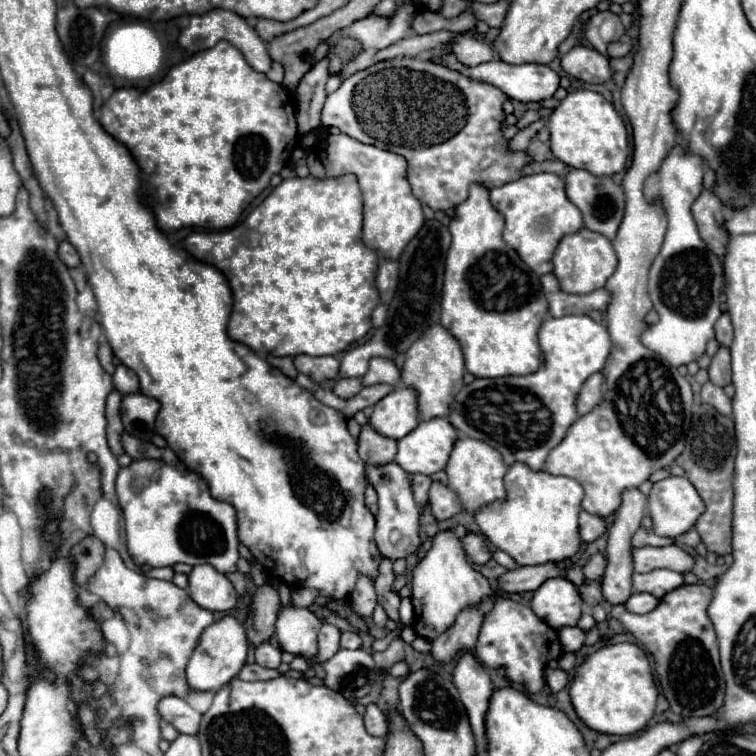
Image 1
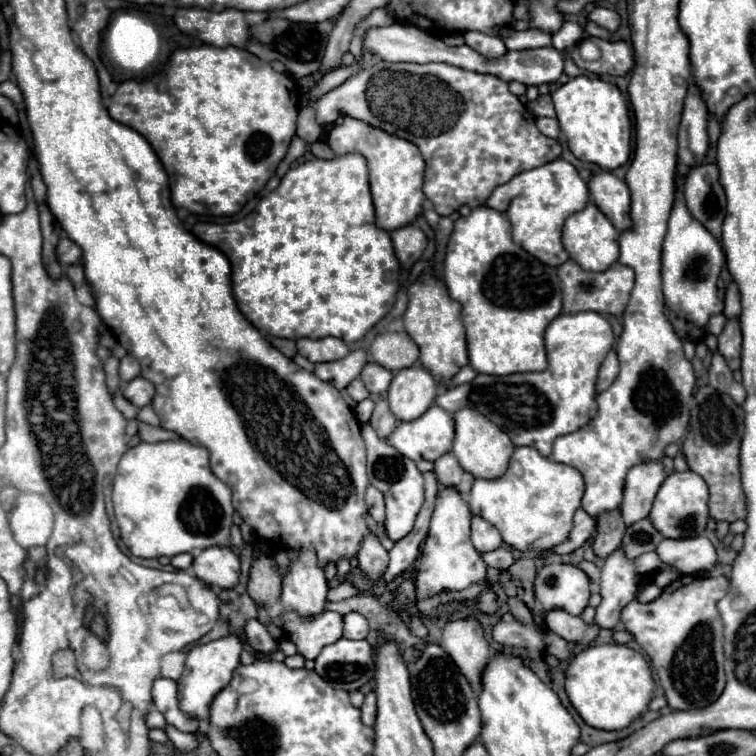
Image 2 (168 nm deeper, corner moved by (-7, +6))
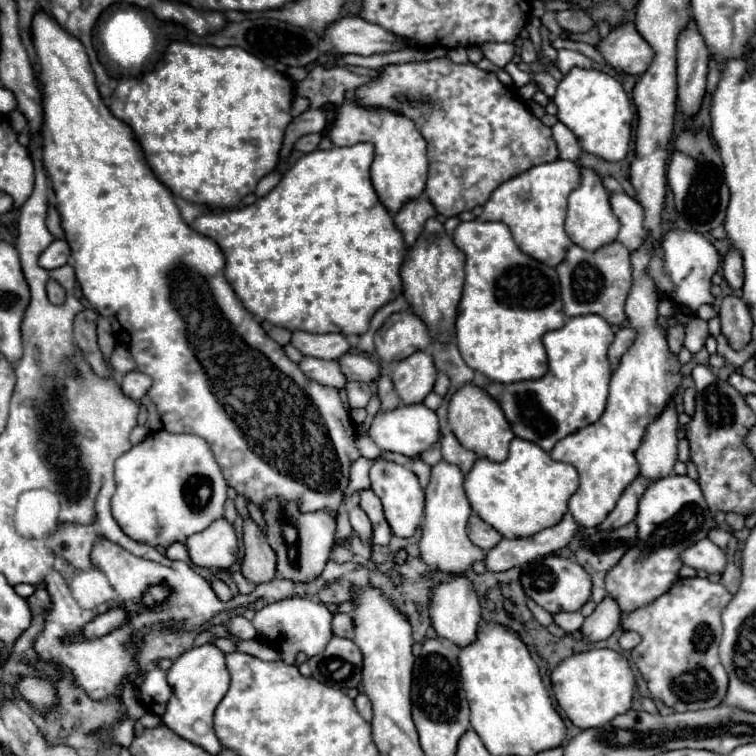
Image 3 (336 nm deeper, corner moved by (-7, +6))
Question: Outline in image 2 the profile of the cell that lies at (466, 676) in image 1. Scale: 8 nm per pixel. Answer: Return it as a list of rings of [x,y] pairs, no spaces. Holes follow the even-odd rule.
[[[475,618],[447,622],[439,646],[447,650],[447,654],[461,668],[471,686],[475,690],[481,690],[481,670],[491,658],[481,622]]]

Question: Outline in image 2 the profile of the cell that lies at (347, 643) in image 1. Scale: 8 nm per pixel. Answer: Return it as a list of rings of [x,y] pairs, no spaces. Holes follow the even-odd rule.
[[[349,612],[343,616],[343,636],[351,640],[363,640],[369,632],[367,620],[359,612]]]

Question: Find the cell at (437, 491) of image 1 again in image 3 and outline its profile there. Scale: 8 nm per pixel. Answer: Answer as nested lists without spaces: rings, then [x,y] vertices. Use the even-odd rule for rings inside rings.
[[[447,432],[443,436],[443,440],[441,440],[441,454],[443,454],[445,462],[459,466],[459,470],[463,474],[469,474],[471,468],[473,468],[473,464],[475,464],[475,460],[477,460],[477,456],[473,452],[465,450],[451,432]]]

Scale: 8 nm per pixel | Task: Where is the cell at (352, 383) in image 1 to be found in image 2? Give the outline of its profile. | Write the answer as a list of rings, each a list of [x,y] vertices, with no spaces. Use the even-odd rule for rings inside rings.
[[[359,378],[353,380],[353,382],[347,386],[347,392],[349,392],[349,396],[351,396],[355,402],[361,402],[361,400],[369,398],[369,392],[367,392],[367,388],[363,386],[363,382],[361,382]]]

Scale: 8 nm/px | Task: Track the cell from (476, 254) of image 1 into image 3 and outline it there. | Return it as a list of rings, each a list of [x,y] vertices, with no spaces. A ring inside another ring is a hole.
[[[461,222],[453,232],[453,244],[465,254],[465,288],[455,322],[455,342],[465,364],[485,374],[489,380],[503,384],[541,378],[547,372],[547,354],[541,338],[545,332],[557,330],[565,324],[555,268],[523,254],[513,242],[509,226],[503,222]]]

